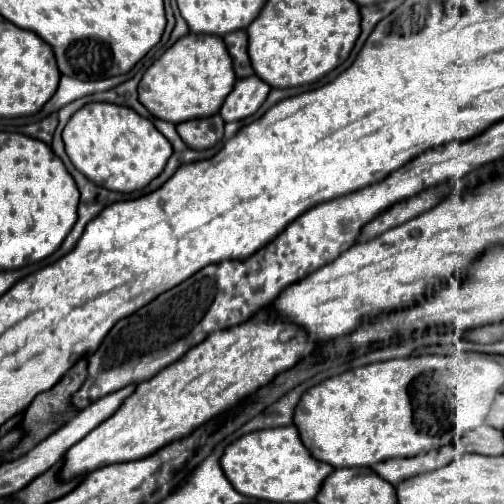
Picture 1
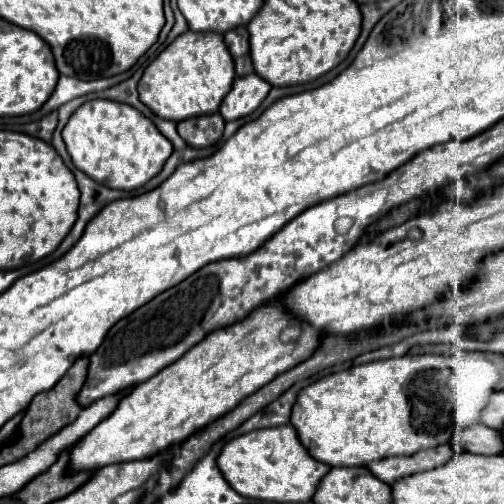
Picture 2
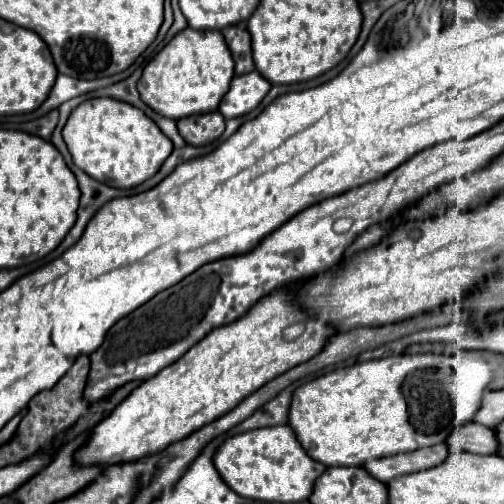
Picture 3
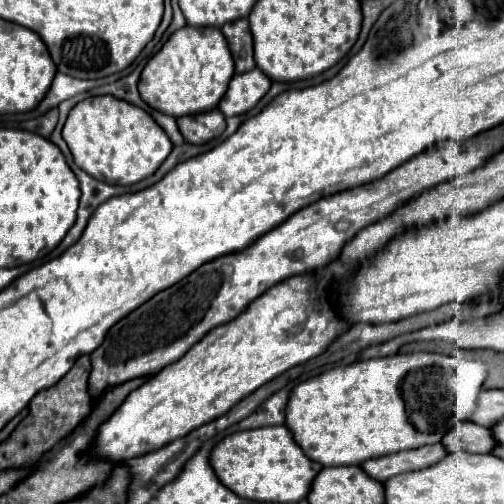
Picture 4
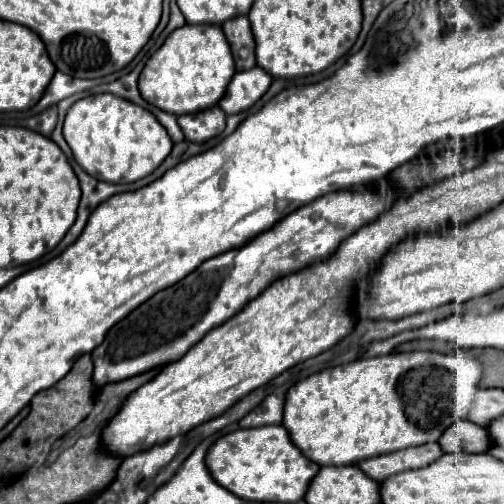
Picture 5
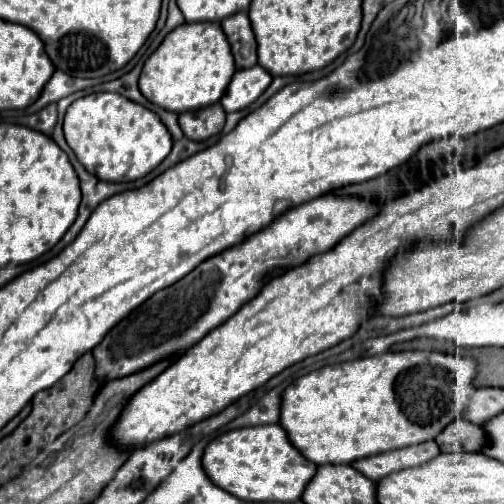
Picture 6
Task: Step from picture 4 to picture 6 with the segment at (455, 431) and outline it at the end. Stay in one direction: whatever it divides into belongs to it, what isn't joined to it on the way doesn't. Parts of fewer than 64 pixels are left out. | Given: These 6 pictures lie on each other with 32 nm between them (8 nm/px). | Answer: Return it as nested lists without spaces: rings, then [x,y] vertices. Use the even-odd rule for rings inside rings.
[[[462,418],[452,420],[444,432],[436,438],[440,452],[480,452],[486,444],[486,434],[480,426],[472,422],[464,422]]]

